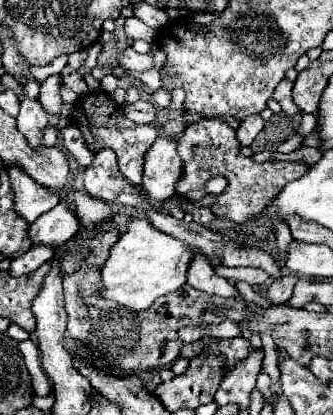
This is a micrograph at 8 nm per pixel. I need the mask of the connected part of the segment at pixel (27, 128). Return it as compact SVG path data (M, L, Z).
M25 93L19 95L19 115L17 115L17 129L25 135L31 149L45 147L43 145L43 129L47 127L47 115L37 99L29 99Z

